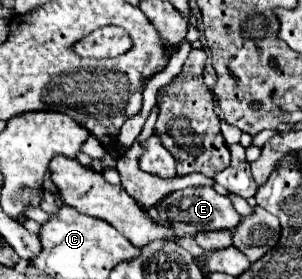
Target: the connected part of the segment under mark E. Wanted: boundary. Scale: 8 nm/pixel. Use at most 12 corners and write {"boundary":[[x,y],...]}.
{"boundary":[[212,186],[176,190],[158,202],[178,236],[240,224]]}

